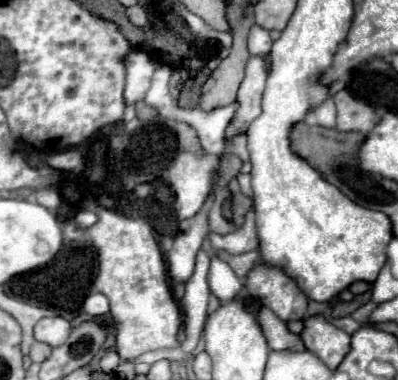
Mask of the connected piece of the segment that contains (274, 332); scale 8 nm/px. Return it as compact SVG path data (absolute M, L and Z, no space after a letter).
M266 305L258 307L258 325L262 327L262 333L270 345L270 349L282 351L282 349L302 349L304 343L298 335L290 333L284 325L284 321L280 321Z

